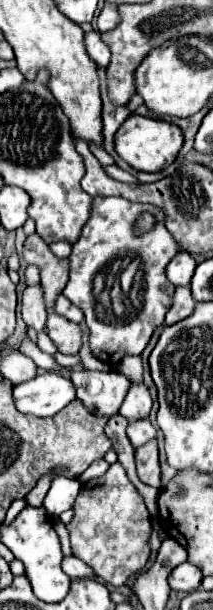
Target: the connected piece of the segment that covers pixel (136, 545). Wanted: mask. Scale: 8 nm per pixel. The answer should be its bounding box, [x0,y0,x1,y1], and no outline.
[67,462,153,588]

